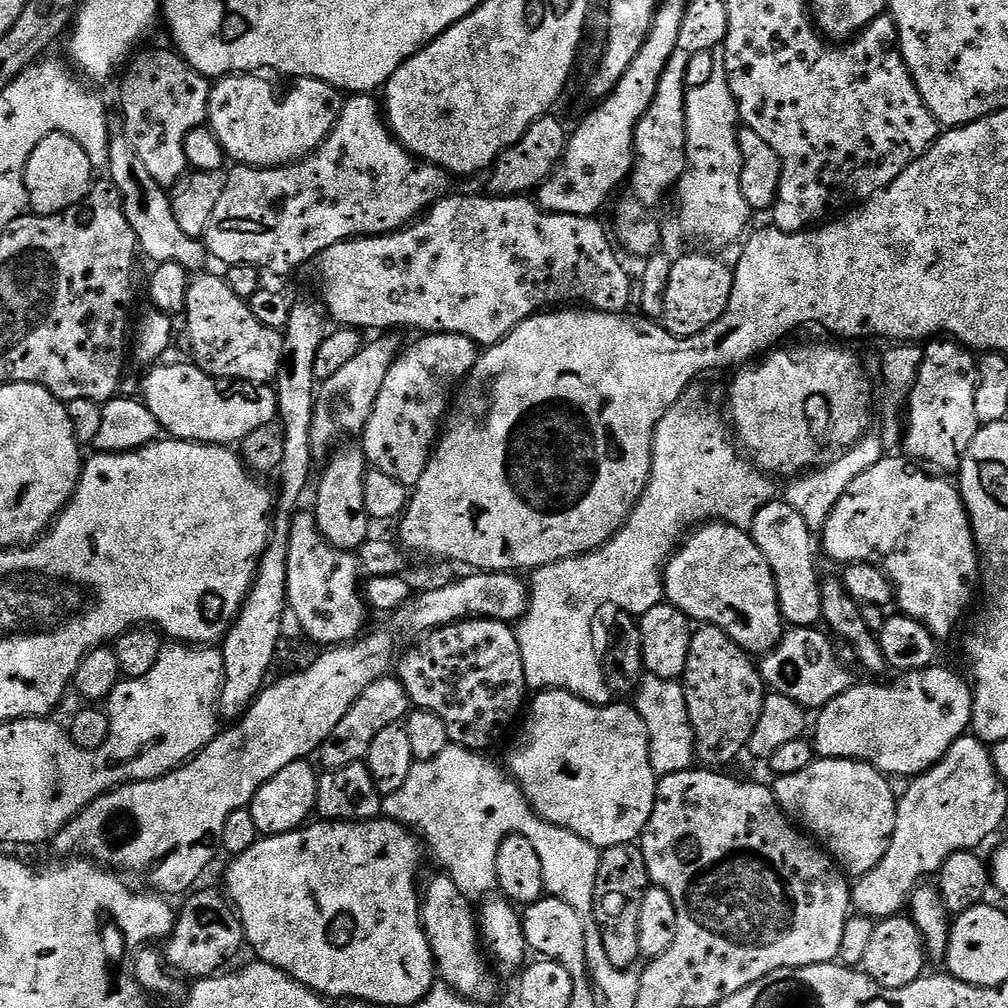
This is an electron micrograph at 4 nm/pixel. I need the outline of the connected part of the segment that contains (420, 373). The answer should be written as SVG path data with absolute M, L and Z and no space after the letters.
M462 334L421 335L397 355L362 433L364 457L371 467L398 482L414 486L432 456L454 393L478 359L478 346Z

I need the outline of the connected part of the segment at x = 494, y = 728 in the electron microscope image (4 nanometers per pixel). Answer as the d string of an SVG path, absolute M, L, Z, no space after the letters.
M479 618L460 620L456 624L434 629L405 652L408 653L405 656L403 653L395 665L396 679L402 682L413 709L438 714L438 718L446 722L448 739L453 745L484 754L489 751L487 748L494 747L508 731L513 731L530 689L526 682L526 670L522 666L522 650L518 646L516 629L511 623Z

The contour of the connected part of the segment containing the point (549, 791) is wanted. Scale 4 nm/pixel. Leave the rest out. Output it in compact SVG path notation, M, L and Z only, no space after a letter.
M545 688L537 691L535 695L531 697L523 720L519 725L519 728L521 727L520 733L518 733L518 728L518 731L515 733L515 736L517 735L516 741L513 742L512 749L508 752L506 771L508 775L515 780L516 785L524 792L524 796L528 799L530 807L532 807L547 824L553 824L559 828L570 830L574 834L578 834L578 838L590 842L595 848L603 850L610 846L637 843L640 837L644 835L644 827L646 826L646 822L650 822L650 814L656 805L656 781L658 777L654 767L654 757L650 750L650 742L648 741L648 727L646 726L646 722L636 712L635 707L628 705L627 708L626 705L615 704L615 702L609 703L607 706L591 704L582 699L581 696L570 694L565 688Z

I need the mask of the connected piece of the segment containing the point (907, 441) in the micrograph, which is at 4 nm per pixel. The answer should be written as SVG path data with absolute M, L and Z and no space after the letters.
M933 338L923 345L923 349L920 374L906 403L903 451L913 461L923 462L925 465L933 464L928 466L941 473L952 474L959 469L960 459L966 454L970 442L974 442L974 434L982 426L974 410L977 357L964 345L956 343L951 338Z

